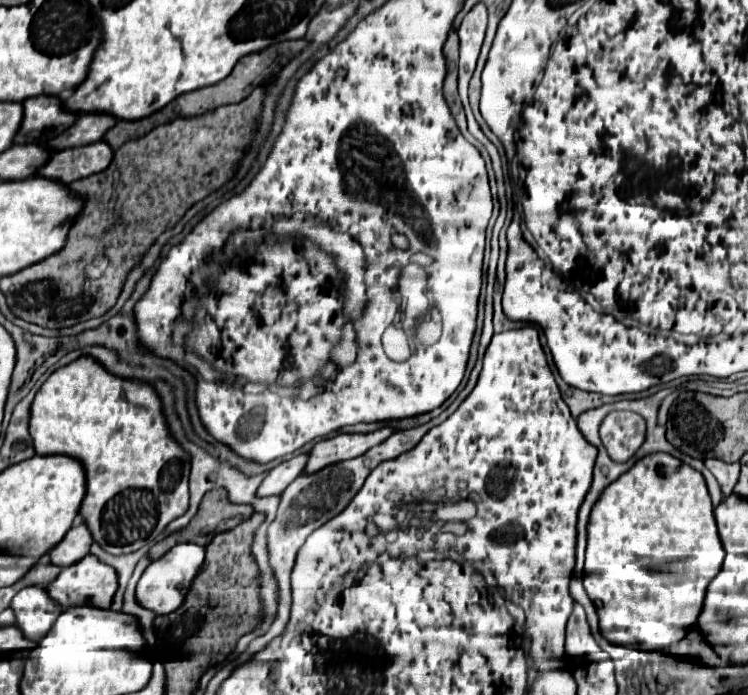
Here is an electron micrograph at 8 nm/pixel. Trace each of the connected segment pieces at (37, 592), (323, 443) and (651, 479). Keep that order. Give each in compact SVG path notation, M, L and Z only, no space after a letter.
M43 585L21 589L13 597L11 607L17 615L15 625L31 641L41 641L61 615L61 605L47 593L47 587Z
M381 427L373 433L339 433L335 437L321 439L311 449L311 457L307 461L305 473L315 473L331 463L359 457L367 453L371 447L383 443L391 433L395 433L393 427Z
M653 453L639 459L627 473L623 473L623 477L603 489L603 497L593 505L587 523L583 586L597 607L603 637L623 647L667 649L677 639L673 637L671 627L689 627L697 621L707 585L721 563L721 559L715 561L715 557L703 561L693 557L693 553L697 555L705 549L719 547L721 541L717 537L713 505L703 475L667 453Z

